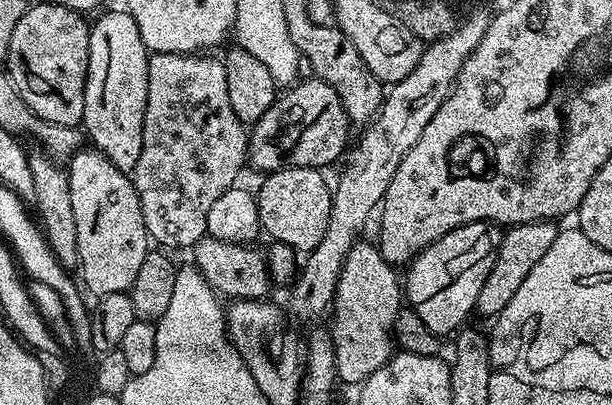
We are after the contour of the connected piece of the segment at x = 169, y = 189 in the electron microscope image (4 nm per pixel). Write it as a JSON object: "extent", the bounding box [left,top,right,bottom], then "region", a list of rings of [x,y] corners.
{"extent":[130,52,248,249],"region":[[[154,52],[148,58],[146,86],[146,118],[142,122],[142,152],[130,173],[130,179],[142,210],[142,222],[149,237],[161,249],[192,249],[208,231],[210,206],[237,183],[240,171],[246,168],[248,132],[230,107],[226,90],[223,59],[212,54],[186,52]]]}

